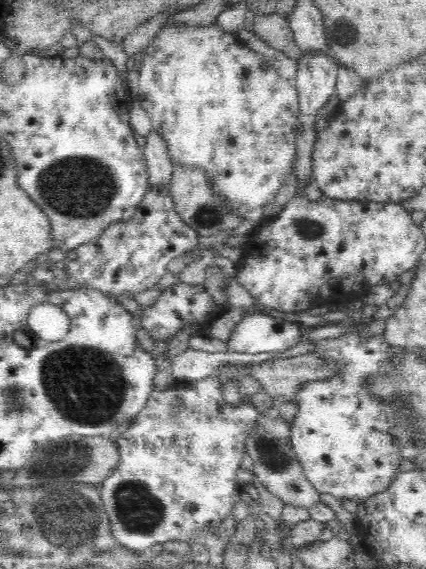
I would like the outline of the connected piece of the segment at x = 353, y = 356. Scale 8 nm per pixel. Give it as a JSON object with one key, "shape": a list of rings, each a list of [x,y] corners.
{"shape":[[[353,328],[342,336],[316,341],[314,352],[324,361],[335,363],[337,374],[322,381],[301,385],[300,389],[296,390],[292,402],[298,406],[298,414],[290,423],[292,432],[287,442],[292,446],[304,476],[319,494],[328,493],[336,499],[348,499],[359,504],[376,493],[386,491],[392,485],[392,481],[399,475],[399,465],[403,458],[400,456],[401,446],[389,433],[390,429],[401,423],[401,411],[397,413],[391,405],[375,399],[368,386],[370,379],[394,367],[394,364],[388,364],[392,359],[392,346],[383,335],[362,337],[358,330],[359,328]]]}

